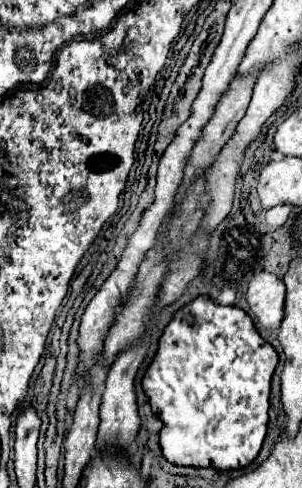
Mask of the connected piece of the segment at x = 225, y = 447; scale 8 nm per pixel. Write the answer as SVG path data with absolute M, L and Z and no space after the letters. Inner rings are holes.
M198 296L192 300L188 306L178 310L172 318L172 322L166 326L164 334L160 336L158 342L158 352L152 360L152 364L146 370L146 376L142 378L142 388L146 396L150 398L152 412L162 420L162 430L160 430L160 448L162 454L168 462L178 464L178 466L196 466L196 468L216 468L216 470L234 470L234 468L244 468L248 466L260 452L264 436L266 436L266 426L268 426L268 398L270 398L270 378L274 374L274 368L278 364L278 354L276 350L258 334L258 330L252 324L252 318L238 306L222 306L216 304L210 296Z

